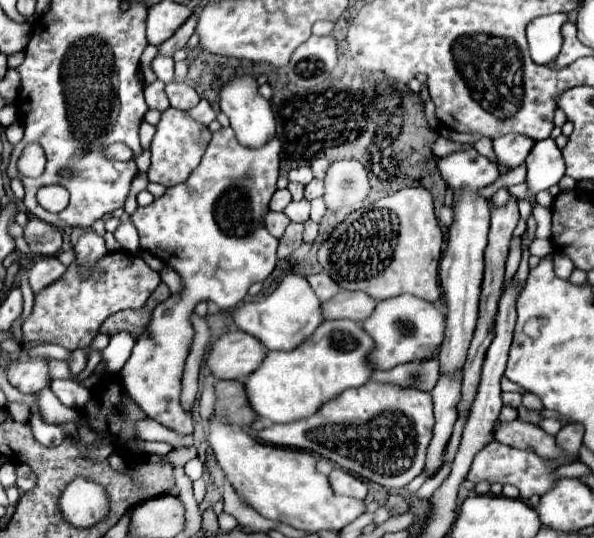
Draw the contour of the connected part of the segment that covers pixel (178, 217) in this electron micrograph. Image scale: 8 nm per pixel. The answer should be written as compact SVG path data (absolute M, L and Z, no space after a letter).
M220 128L218 132L212 134L212 140L202 156L202 162L198 164L198 168L194 168L194 172L188 176L186 182L168 188L164 196L156 198L150 206L138 208L132 214L134 226L138 222L136 230L140 234L140 248L154 254L166 266L170 266L182 278L182 290L178 294L172 294L168 300L160 302L154 308L150 324L138 336L132 348L130 360L124 364L118 376L124 384L124 390L134 400L134 404L138 404L140 410L148 418L160 422L172 432L178 432L184 436L194 432L192 414L184 410L180 402L182 370L184 370L184 364L194 340L194 328L188 326L194 306L198 302L212 300L218 306L234 308L238 302L242 302L250 284L264 282L272 274L278 262L278 256L276 256L278 240L272 234L268 234L268 230L264 228L264 214L268 212L270 198L276 192L278 162L280 162L278 154L280 154L280 142L276 138L270 140L262 148L250 150L238 144L232 128Z

